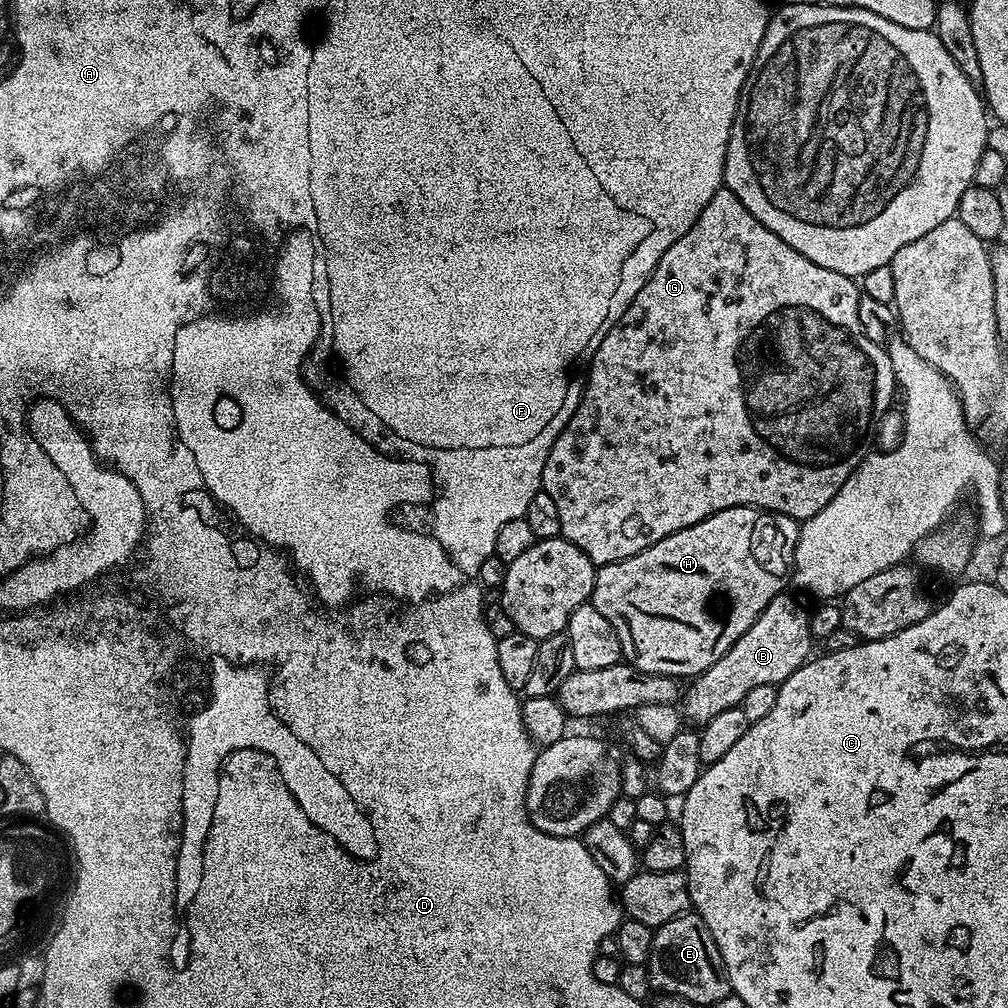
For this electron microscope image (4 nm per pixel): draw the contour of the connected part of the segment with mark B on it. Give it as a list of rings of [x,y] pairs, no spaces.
[[[788,595],[775,596],[766,610],[762,610],[754,626],[750,626],[750,630],[746,630],[746,634],[742,634],[742,638],[738,638],[738,642],[734,642],[730,650],[718,658],[718,662],[714,662],[714,666],[695,677],[689,683],[692,684],[689,688],[687,685],[682,705],[685,718],[692,723],[689,725],[703,726],[710,722],[710,718],[722,714],[722,710],[740,707],[742,698],[746,698],[746,693],[754,690],[754,686],[779,686],[786,678],[790,678],[790,674],[794,674],[794,670],[808,663],[814,647],[808,625],[809,613],[806,610],[804,612],[803,606]]]

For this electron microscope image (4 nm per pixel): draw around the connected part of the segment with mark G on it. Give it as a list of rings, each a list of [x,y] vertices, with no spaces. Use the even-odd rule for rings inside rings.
[[[723,186],[720,187],[714,194],[714,198],[710,198],[710,202],[706,202],[706,206],[702,210],[702,214],[698,214],[694,226],[690,226],[690,230],[686,230],[686,234],[682,234],[682,238],[678,238],[678,242],[674,242],[674,246],[670,246],[670,250],[666,250],[662,254],[658,266],[648,275],[648,281],[643,284],[642,290],[638,290],[638,294],[632,298],[630,306],[624,309],[620,321],[601,335],[601,345],[598,346],[598,350],[592,355],[591,361],[587,365],[584,391],[580,393],[580,404],[574,410],[570,422],[564,427],[560,437],[554,442],[554,446],[546,458],[546,466],[542,470],[543,491],[548,492],[550,498],[554,498],[554,503],[558,506],[558,518],[562,518],[560,535],[565,540],[574,542],[574,546],[581,548],[590,557],[592,563],[599,566],[630,558],[634,554],[646,550],[654,542],[674,534],[678,530],[694,526],[708,516],[727,508],[764,508],[767,512],[786,514],[797,522],[809,520],[814,514],[818,514],[818,510],[822,510],[822,506],[826,506],[826,502],[830,502],[830,498],[834,498],[834,494],[838,494],[838,490],[846,482],[846,478],[850,478],[852,471],[862,463],[865,456],[873,451],[872,439],[875,438],[876,431],[879,430],[880,423],[883,422],[884,415],[887,414],[888,407],[892,404],[892,395],[897,395],[898,392],[887,347],[870,342],[870,338],[866,338],[866,334],[862,330],[862,322],[858,322],[858,302],[861,295],[861,289],[853,277],[838,274],[838,270],[826,270],[826,266],[818,266],[818,262],[810,262],[810,258],[798,254],[798,250],[794,250],[794,246],[790,246],[786,242],[782,242],[782,238],[778,238],[778,234],[774,234],[774,230],[762,226],[762,222],[758,222],[758,218],[754,218],[754,214],[750,214],[750,210],[746,210],[746,206],[742,206],[742,202],[738,202],[738,198],[731,190]]]

